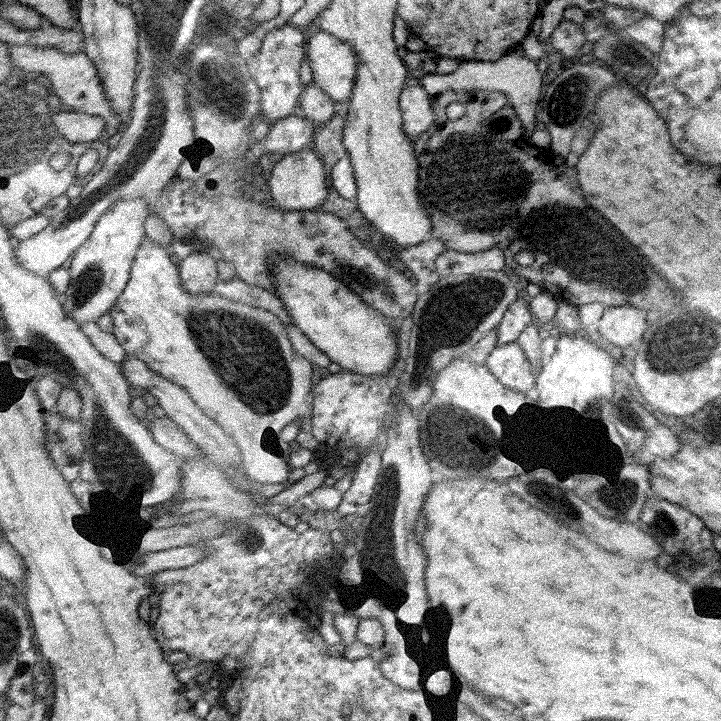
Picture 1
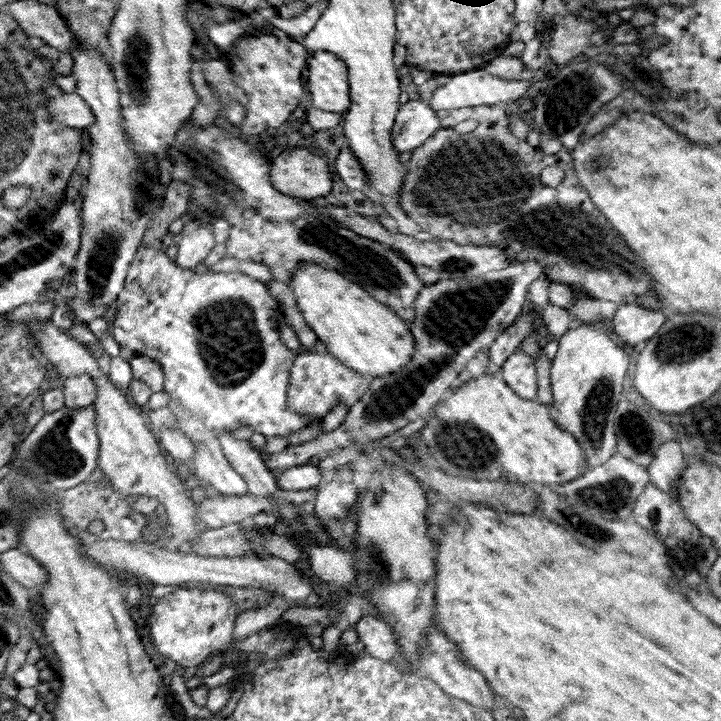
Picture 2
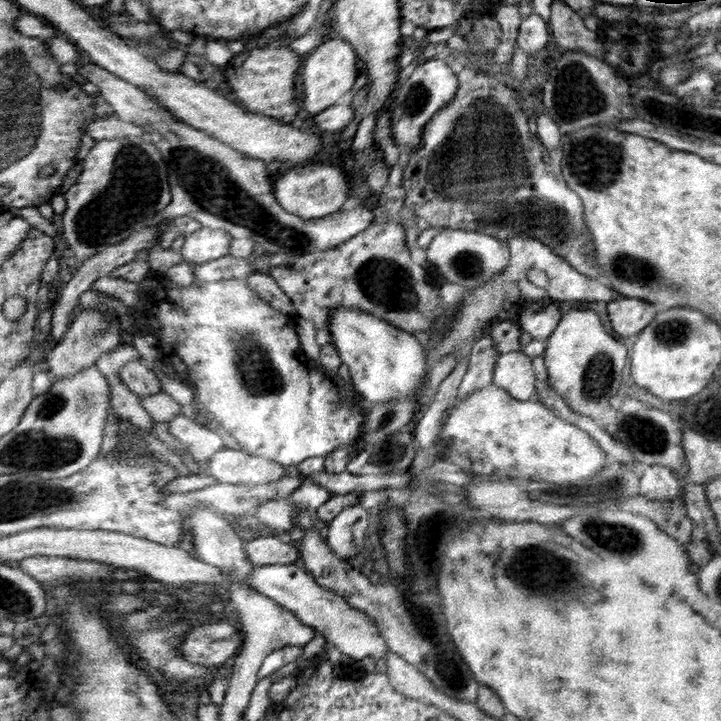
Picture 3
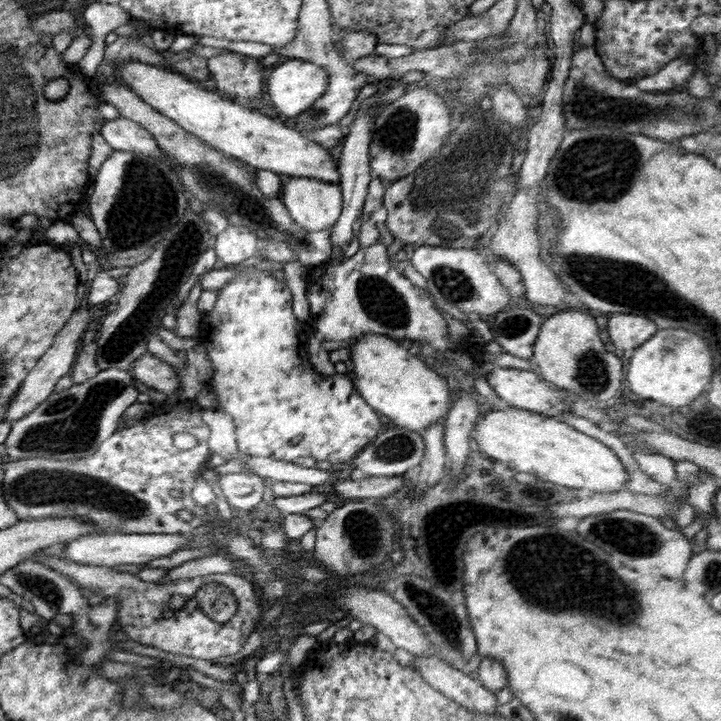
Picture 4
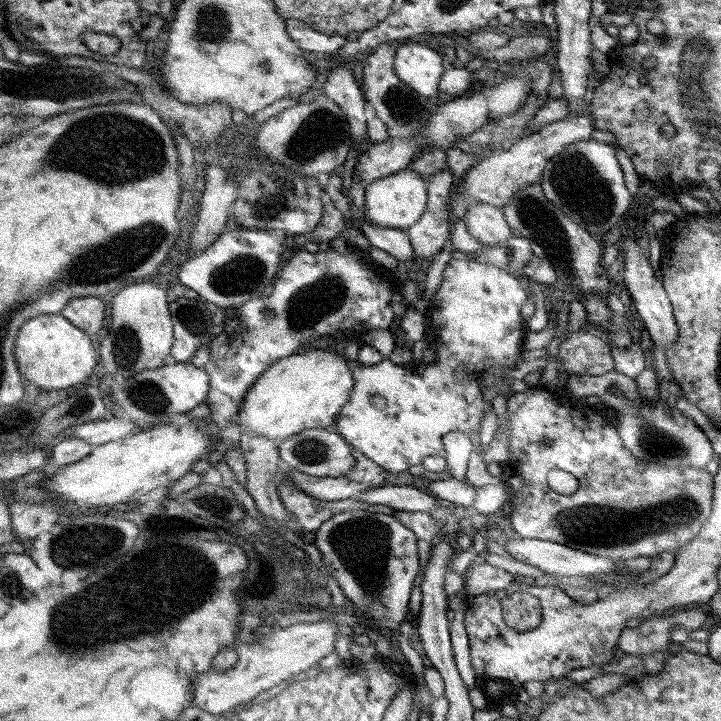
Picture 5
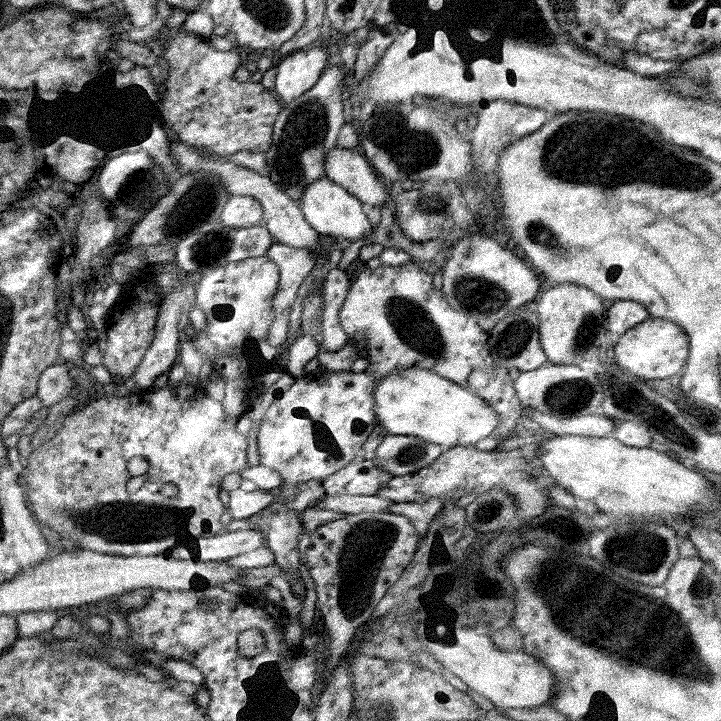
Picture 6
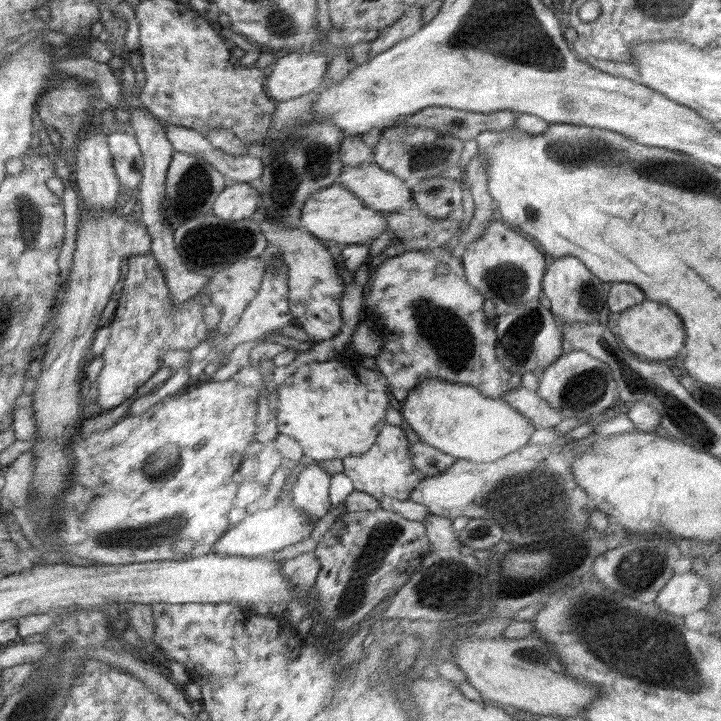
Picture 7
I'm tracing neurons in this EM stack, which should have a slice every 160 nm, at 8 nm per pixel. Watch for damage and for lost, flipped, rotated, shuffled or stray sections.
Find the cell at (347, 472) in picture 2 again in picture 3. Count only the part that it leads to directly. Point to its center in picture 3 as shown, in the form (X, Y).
(349, 532)

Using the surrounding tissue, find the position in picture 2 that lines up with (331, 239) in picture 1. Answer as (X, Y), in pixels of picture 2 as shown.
(326, 220)

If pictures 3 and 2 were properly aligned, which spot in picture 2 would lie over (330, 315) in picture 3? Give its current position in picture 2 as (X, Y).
(316, 292)

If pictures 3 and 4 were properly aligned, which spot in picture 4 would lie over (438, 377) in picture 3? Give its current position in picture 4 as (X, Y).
(432, 381)

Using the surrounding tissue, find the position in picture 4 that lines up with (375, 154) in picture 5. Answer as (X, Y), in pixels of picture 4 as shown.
(338, 166)

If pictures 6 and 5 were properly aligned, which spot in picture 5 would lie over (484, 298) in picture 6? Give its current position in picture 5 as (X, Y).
(227, 283)

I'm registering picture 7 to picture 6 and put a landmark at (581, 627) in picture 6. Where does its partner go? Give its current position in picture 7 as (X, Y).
(578, 632)

